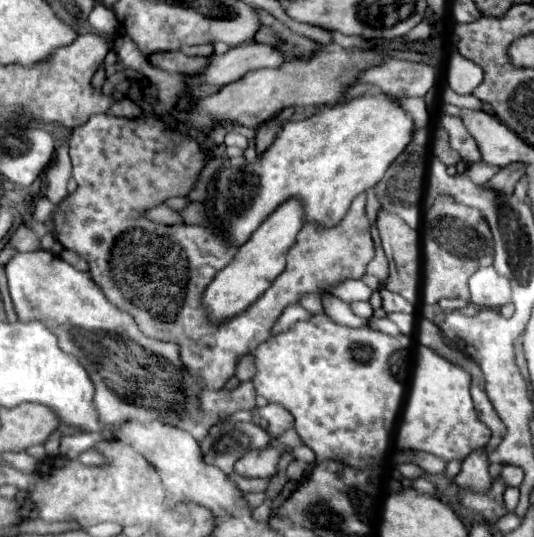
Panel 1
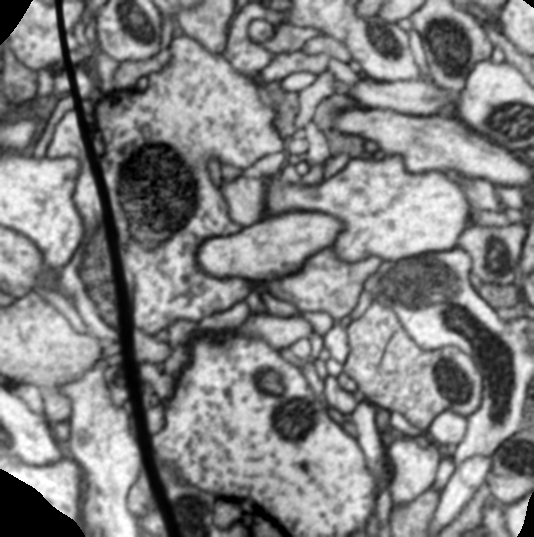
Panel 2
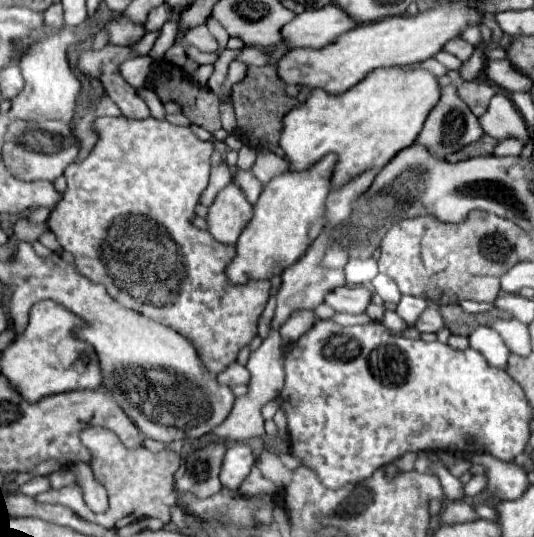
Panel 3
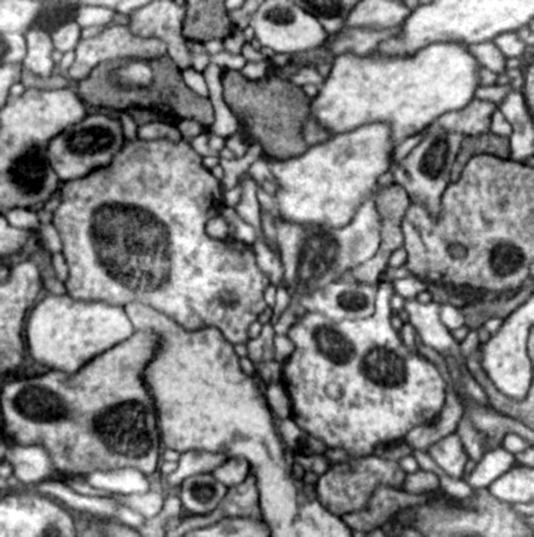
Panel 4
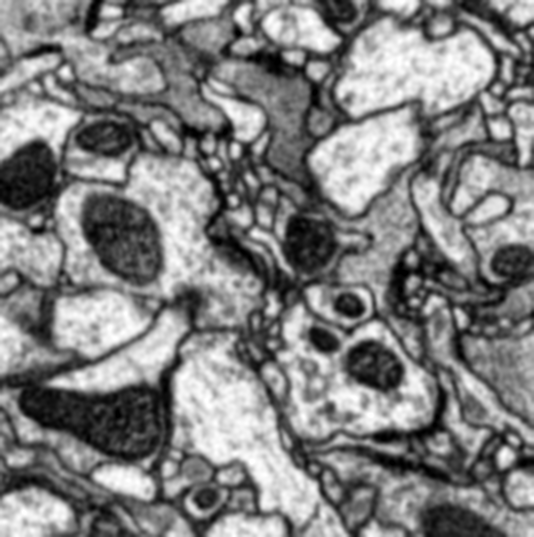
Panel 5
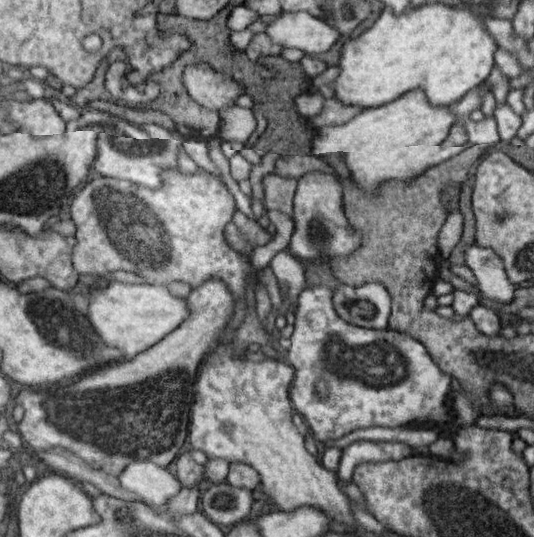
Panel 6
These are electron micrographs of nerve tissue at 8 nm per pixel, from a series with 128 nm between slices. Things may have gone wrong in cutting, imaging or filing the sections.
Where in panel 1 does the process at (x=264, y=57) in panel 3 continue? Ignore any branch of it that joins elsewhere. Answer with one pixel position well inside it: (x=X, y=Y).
(x=179, y=62)

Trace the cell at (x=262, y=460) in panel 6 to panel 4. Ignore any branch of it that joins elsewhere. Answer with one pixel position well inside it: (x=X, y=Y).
(x=204, y=401)

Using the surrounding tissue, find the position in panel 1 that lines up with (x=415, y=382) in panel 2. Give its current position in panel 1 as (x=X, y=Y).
(x=440, y=263)

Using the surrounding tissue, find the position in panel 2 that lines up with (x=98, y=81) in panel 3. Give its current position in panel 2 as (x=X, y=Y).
(x=229, y=20)

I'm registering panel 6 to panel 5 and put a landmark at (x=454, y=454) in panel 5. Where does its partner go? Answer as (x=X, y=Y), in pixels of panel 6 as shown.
(x=471, y=454)

